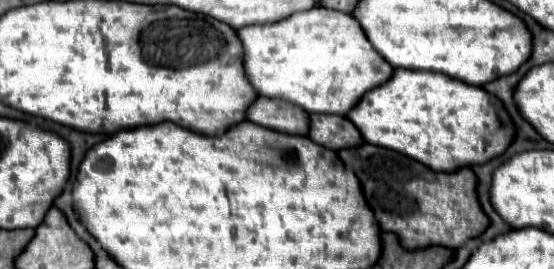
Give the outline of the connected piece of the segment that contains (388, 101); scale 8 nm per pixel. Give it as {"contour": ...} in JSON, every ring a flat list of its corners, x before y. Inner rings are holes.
{"contour":[[394,69,392,77,366,91,346,117,364,135,366,143,400,151,432,171,482,165,504,153,514,137,514,127,494,95,482,87,432,71]]}

